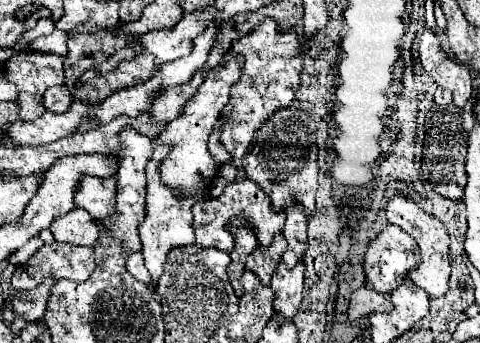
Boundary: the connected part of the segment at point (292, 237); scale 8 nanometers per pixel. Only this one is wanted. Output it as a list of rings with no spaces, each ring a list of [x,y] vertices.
[[[288,207],[286,209],[286,225],[284,225],[284,237],[288,241],[288,249],[282,255],[282,263],[286,267],[294,267],[298,261],[302,261],[306,249],[308,249],[308,239],[306,239],[306,215],[302,207]]]

